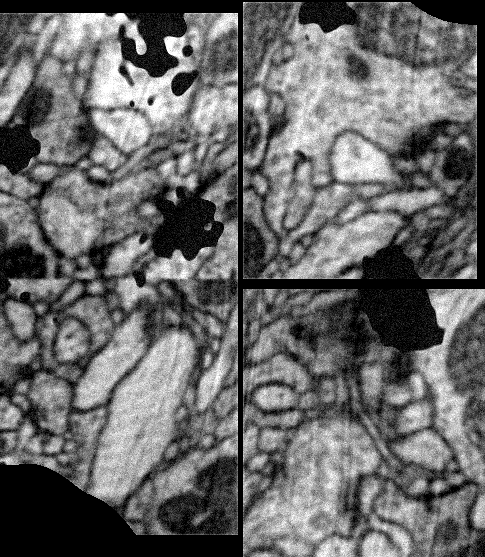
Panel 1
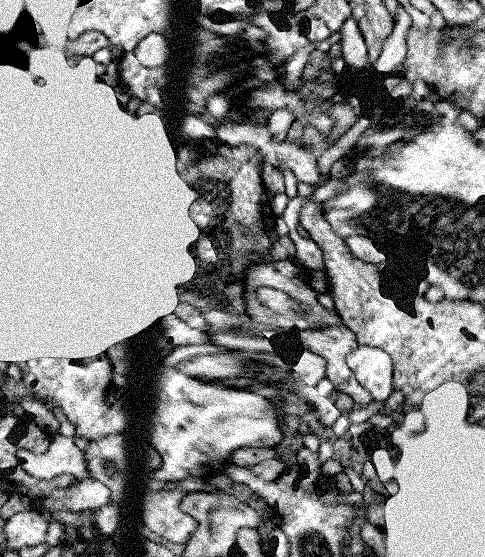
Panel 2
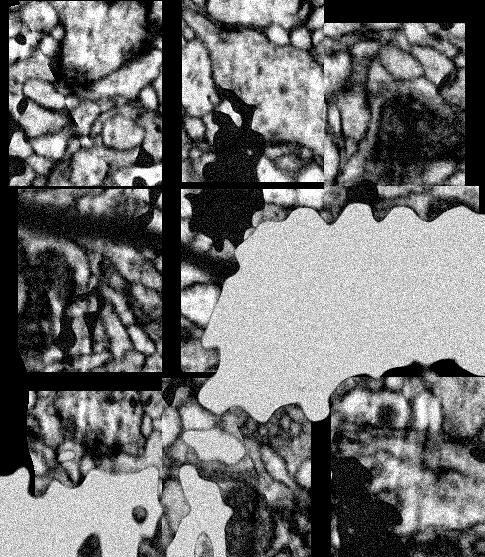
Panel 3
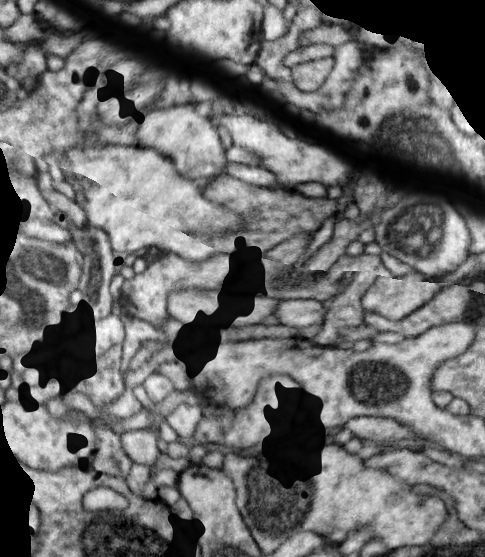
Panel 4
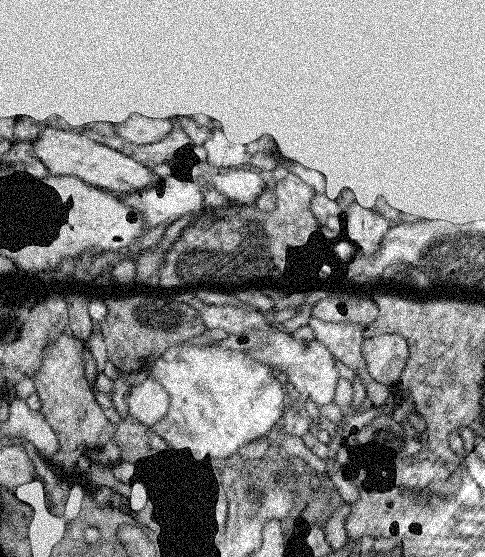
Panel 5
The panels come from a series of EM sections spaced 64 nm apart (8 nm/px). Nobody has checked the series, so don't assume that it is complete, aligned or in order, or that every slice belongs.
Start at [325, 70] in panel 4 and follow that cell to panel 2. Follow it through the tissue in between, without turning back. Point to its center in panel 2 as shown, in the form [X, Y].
[354, 52]

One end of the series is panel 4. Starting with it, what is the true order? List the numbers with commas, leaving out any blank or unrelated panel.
4, 3, 1, 5, 2

